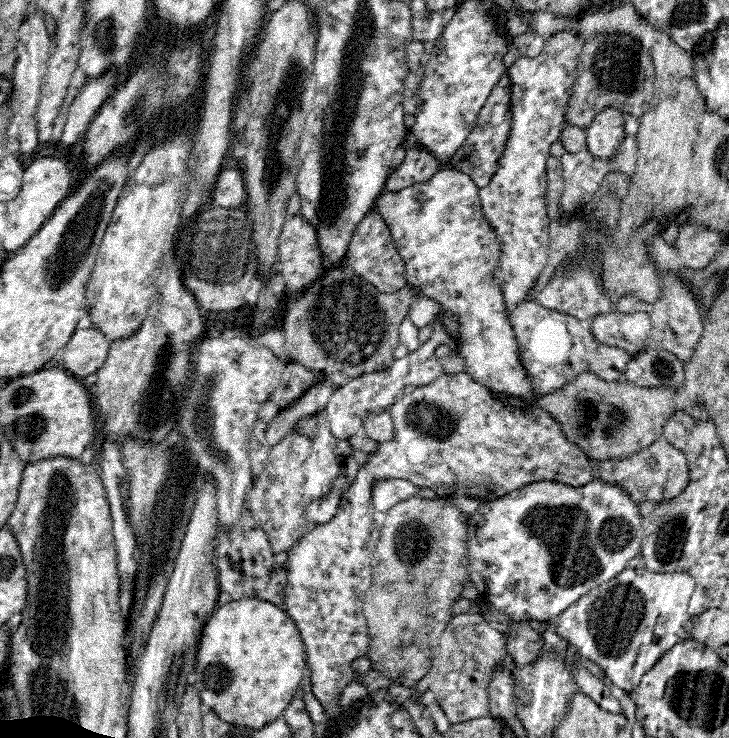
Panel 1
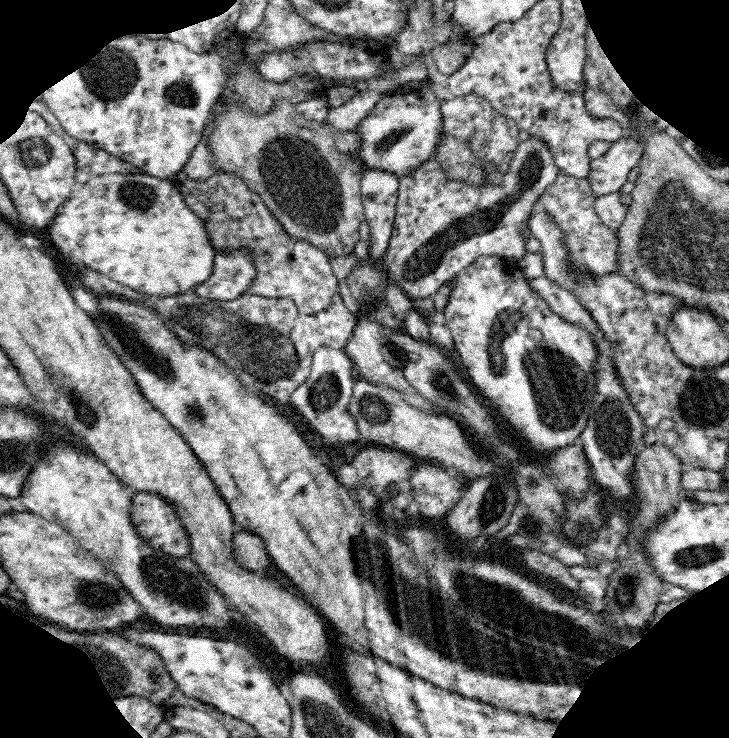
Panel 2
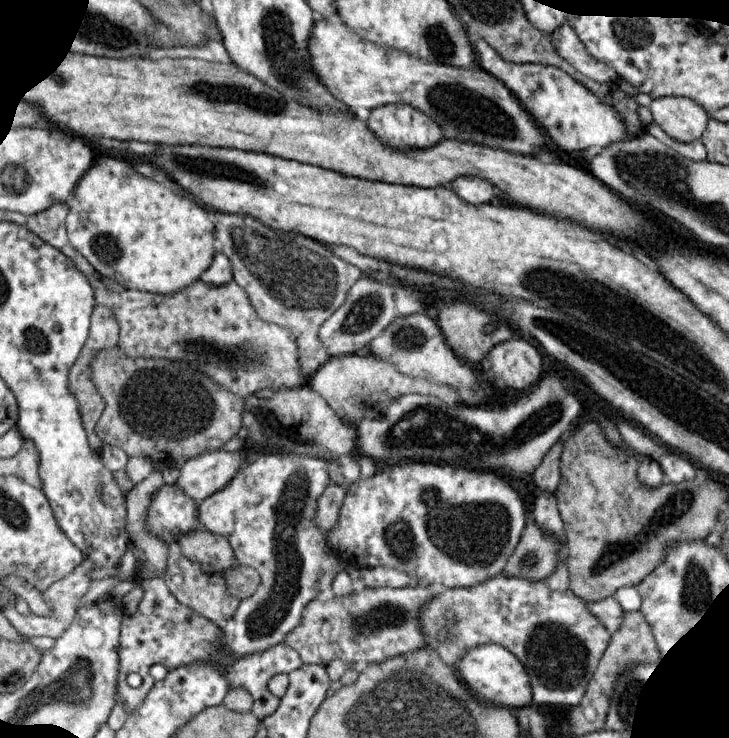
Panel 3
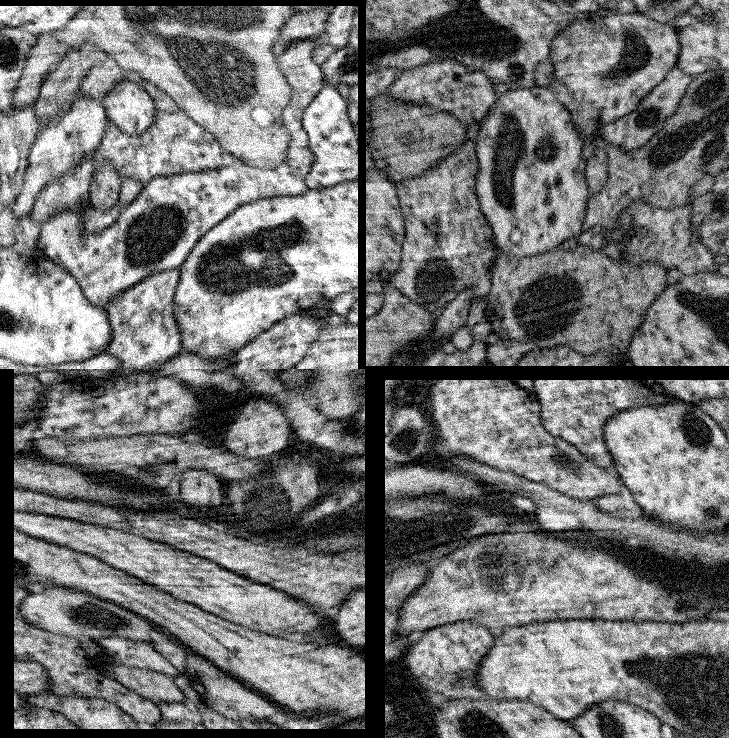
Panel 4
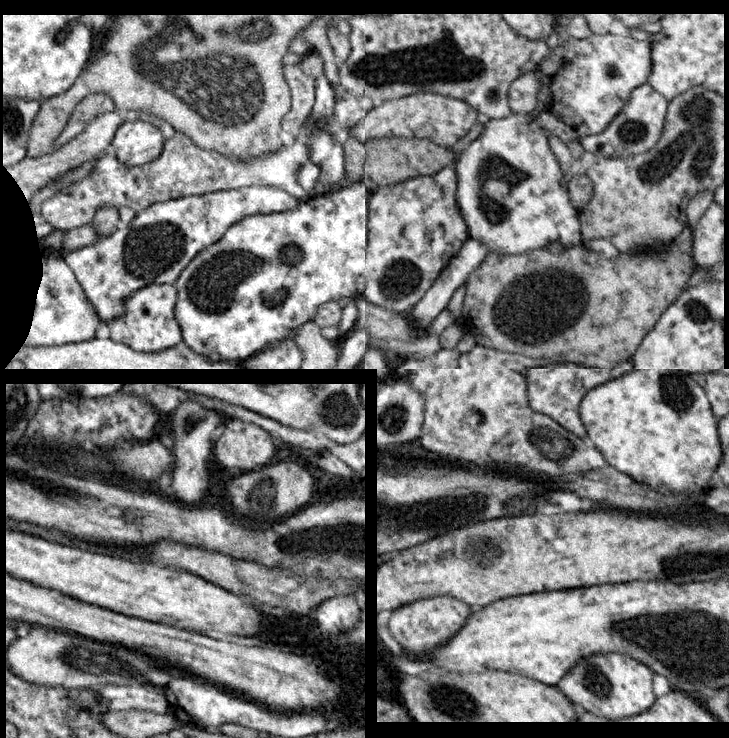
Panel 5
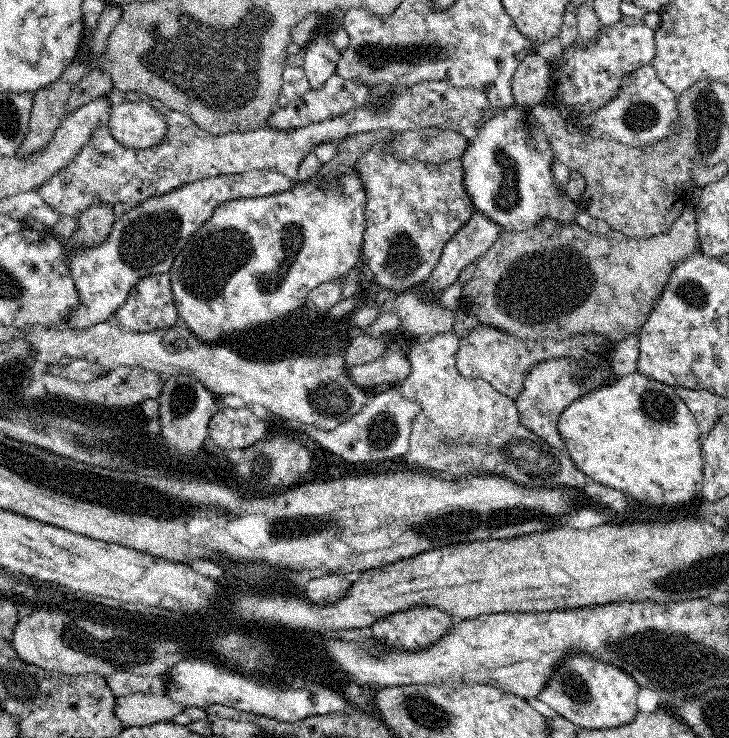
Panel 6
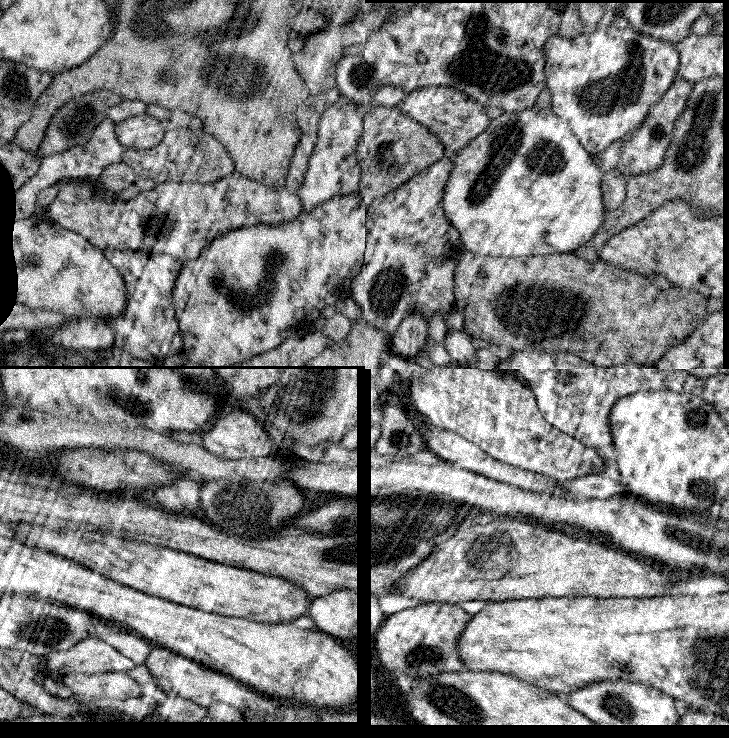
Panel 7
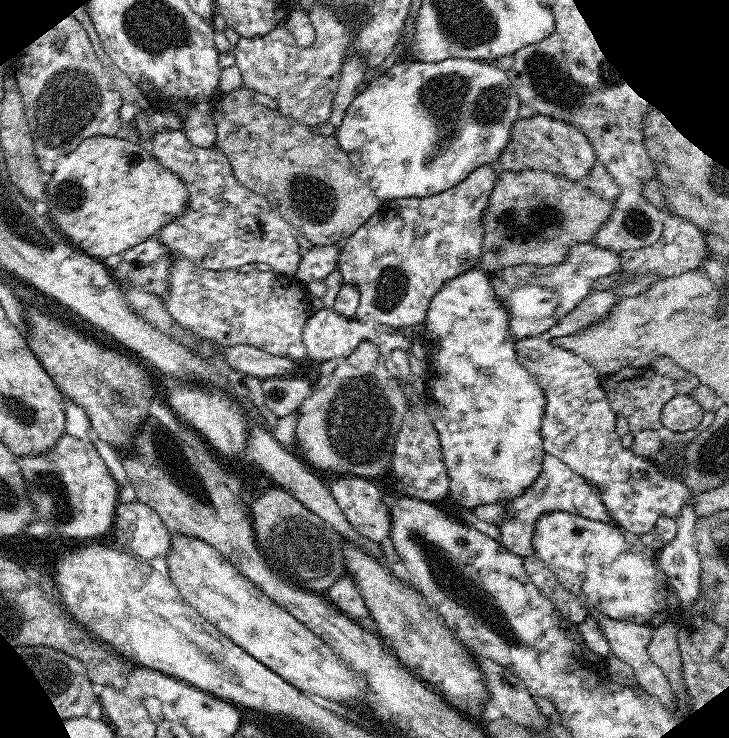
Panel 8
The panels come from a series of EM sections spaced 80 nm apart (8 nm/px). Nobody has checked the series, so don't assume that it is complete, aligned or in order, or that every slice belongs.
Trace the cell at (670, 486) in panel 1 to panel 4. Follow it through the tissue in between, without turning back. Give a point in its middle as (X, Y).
(444, 84)

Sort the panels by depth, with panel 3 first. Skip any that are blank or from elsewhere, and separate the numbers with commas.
3, 2, 6, 5, 4, 7, 8, 1

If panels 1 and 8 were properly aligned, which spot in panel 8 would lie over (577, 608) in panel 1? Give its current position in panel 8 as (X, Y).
(431, 52)

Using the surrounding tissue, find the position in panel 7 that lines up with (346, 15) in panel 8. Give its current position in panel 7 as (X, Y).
(689, 173)

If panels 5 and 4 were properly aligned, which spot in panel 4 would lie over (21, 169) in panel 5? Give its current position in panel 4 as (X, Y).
(15, 128)

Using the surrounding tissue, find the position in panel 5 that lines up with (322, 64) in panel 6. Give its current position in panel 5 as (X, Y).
(324, 78)

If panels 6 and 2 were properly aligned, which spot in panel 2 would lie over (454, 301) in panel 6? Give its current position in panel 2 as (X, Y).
(352, 264)

